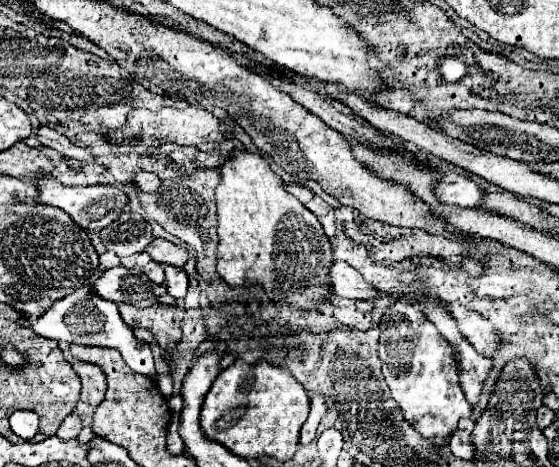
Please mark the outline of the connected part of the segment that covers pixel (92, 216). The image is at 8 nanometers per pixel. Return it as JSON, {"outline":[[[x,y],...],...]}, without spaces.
{"outline":[[[44,178],[36,184],[36,188],[40,190],[40,202],[66,210],[72,216],[72,220],[80,222],[80,226],[86,230],[102,230],[112,220],[116,220],[128,206],[128,194],[122,190],[116,190],[116,186],[102,186],[102,184],[64,186],[64,184],[58,184],[58,180],[54,178]]]}

